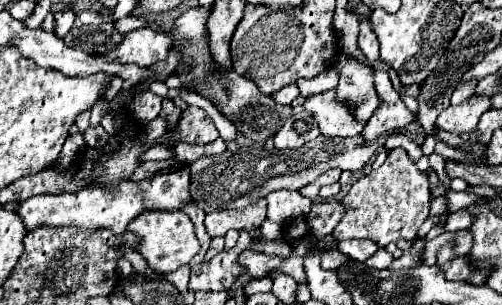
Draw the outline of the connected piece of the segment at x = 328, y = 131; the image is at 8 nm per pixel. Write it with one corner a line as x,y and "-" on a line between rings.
334,89
308,97
304,101
304,109
312,113
320,133
326,137
354,137
364,127
364,123
354,123
354,119
350,119
350,111
334,99

